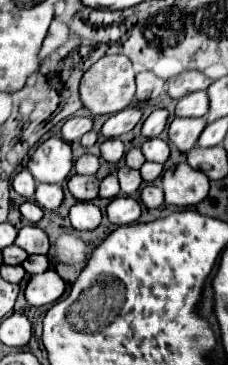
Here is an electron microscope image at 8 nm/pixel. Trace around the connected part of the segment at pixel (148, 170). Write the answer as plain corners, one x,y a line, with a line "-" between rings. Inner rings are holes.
144,163
142,165
142,169
140,169
140,173
142,173
142,179
144,181
148,181
148,183
152,183
152,181
156,181
160,175
162,175
162,165
160,163

